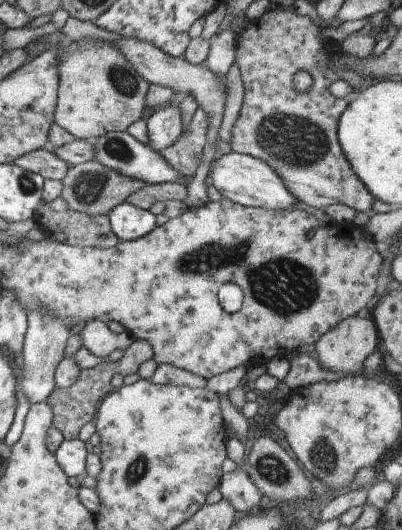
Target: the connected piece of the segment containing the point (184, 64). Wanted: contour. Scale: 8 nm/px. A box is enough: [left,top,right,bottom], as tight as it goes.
[111,36,226,208]

